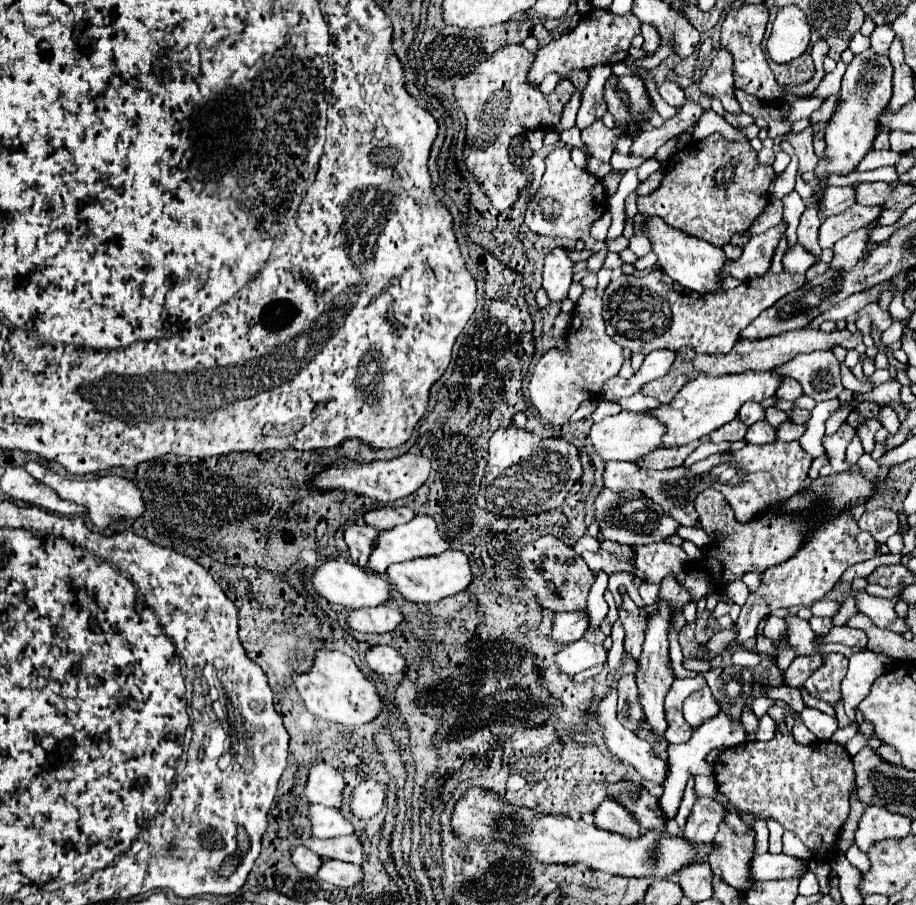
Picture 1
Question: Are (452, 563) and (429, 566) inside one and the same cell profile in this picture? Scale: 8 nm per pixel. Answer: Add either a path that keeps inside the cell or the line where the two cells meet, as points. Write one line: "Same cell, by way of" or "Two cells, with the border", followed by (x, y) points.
Same cell, by way of (440, 566)

